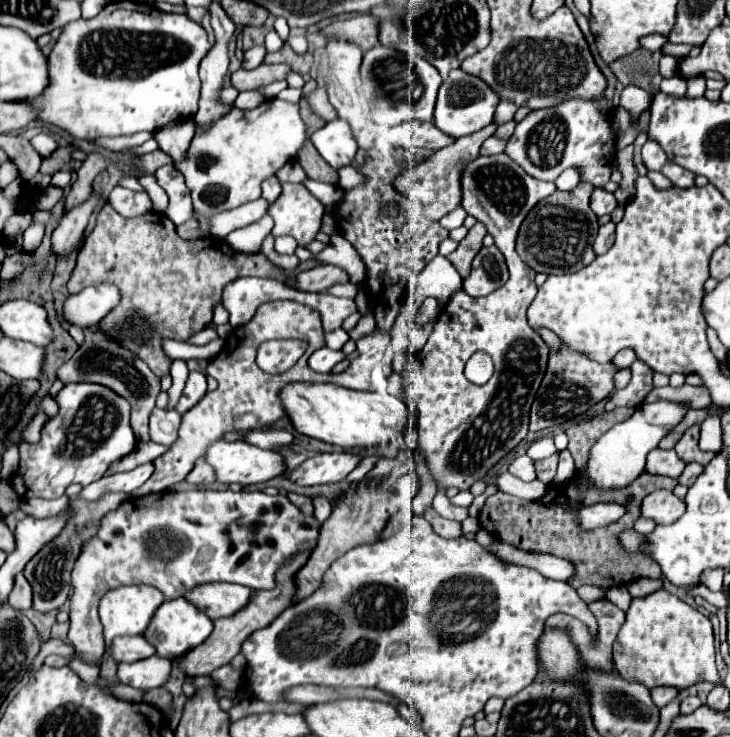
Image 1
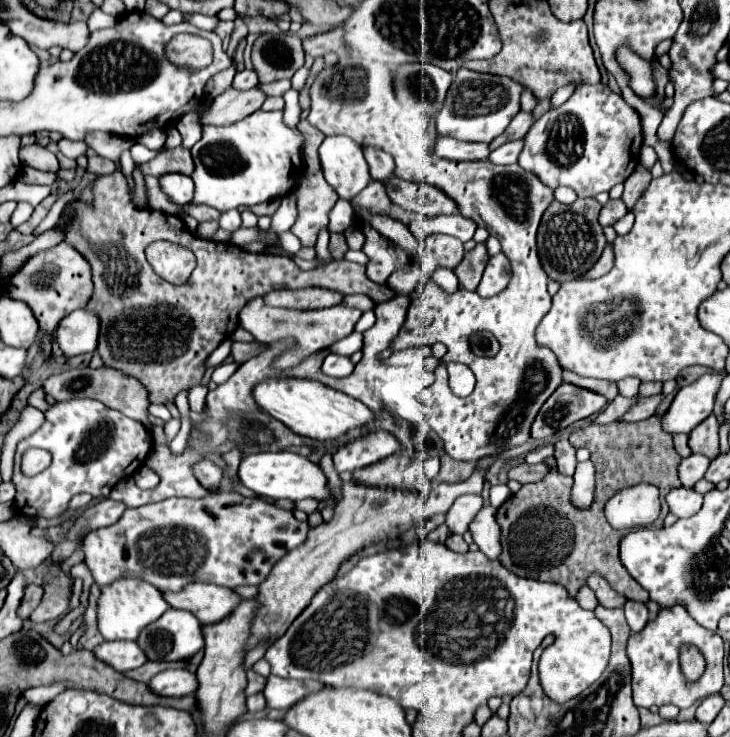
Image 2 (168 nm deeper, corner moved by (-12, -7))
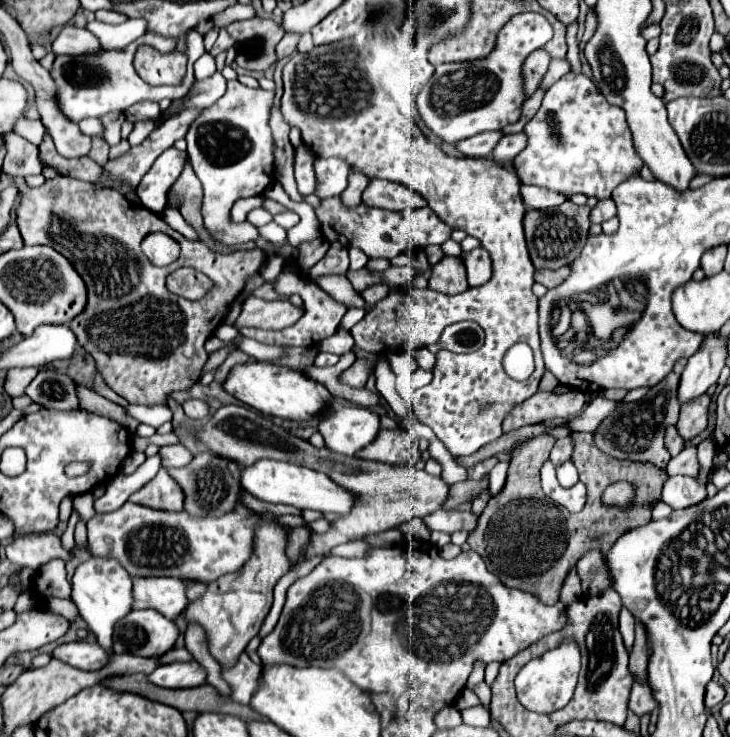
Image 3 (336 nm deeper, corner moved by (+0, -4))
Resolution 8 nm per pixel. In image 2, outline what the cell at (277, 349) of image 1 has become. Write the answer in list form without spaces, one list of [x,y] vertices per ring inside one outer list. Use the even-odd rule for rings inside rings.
[[[252,298],[240,312],[240,324],[258,340],[258,342],[278,342],[282,338],[296,338],[296,346],[290,350],[288,356],[278,358],[280,368],[292,368],[298,362],[302,362],[306,356],[330,348],[334,342],[342,340],[354,330],[354,324],[362,316],[360,310],[346,308],[342,304],[334,308],[322,308],[322,310],[308,310],[308,312],[294,312],[294,310],[282,310],[282,308],[268,308],[264,304],[264,298]]]

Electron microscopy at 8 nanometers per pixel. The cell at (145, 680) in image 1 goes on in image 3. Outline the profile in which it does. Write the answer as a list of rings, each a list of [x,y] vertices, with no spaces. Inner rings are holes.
[[[188,661],[188,663],[170,663],[170,665],[158,667],[148,675],[148,681],[168,689],[198,687],[206,681],[206,675],[198,661]]]

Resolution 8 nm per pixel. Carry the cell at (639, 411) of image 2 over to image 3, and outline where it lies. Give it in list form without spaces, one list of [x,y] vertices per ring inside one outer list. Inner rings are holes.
[[[596,397],[592,399],[592,403],[582,411],[580,417],[570,421],[570,429],[572,431],[594,431],[598,429],[598,425],[616,411],[616,405],[620,405],[620,401],[612,401],[606,397]]]

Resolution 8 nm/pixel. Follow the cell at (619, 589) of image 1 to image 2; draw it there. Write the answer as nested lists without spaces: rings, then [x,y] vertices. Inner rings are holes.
[[[632,600],[626,602],[624,612],[626,612],[626,622],[628,622],[632,634],[638,634],[648,624],[648,610],[642,602],[632,602]]]

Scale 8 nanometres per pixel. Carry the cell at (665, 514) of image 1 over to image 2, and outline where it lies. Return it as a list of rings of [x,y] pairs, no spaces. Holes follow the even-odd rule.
[[[680,486],[680,488],[674,488],[666,496],[666,502],[668,502],[672,514],[676,514],[678,518],[688,518],[688,516],[694,516],[702,508],[704,496],[698,494],[694,488]]]

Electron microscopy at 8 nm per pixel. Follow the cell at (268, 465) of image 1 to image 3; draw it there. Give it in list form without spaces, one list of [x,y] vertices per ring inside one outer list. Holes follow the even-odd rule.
[[[260,459],[250,467],[242,467],[240,473],[242,487],[252,493],[254,497],[268,501],[268,503],[286,503],[294,505],[296,509],[314,509],[320,513],[330,515],[342,515],[348,513],[354,505],[354,495],[336,485],[332,479],[328,479],[324,473],[288,463],[288,461],[274,461],[274,459]]]

